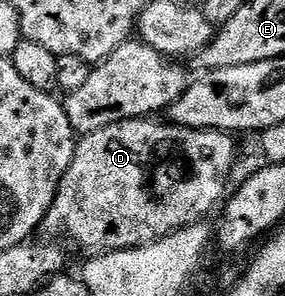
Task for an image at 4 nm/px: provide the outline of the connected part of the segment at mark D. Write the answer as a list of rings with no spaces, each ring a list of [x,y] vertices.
[[[139,119],[136,121],[121,121],[118,125],[100,127],[100,131],[79,136],[74,146],[74,158],[68,163],[68,171],[64,171],[64,179],[60,179],[60,187],[52,199],[52,207],[46,212],[46,218],[42,221],[41,232],[46,232],[50,239],[62,239],[67,237],[78,249],[86,252],[87,258],[99,257],[102,253],[111,253],[121,249],[135,249],[144,247],[153,241],[185,230],[185,225],[194,225],[201,217],[206,217],[214,209],[218,200],[223,200],[222,192],[226,189],[226,176],[234,169],[234,160],[238,157],[238,149],[234,146],[235,138],[228,133],[221,133],[219,129],[189,129],[180,127],[163,119]]]

